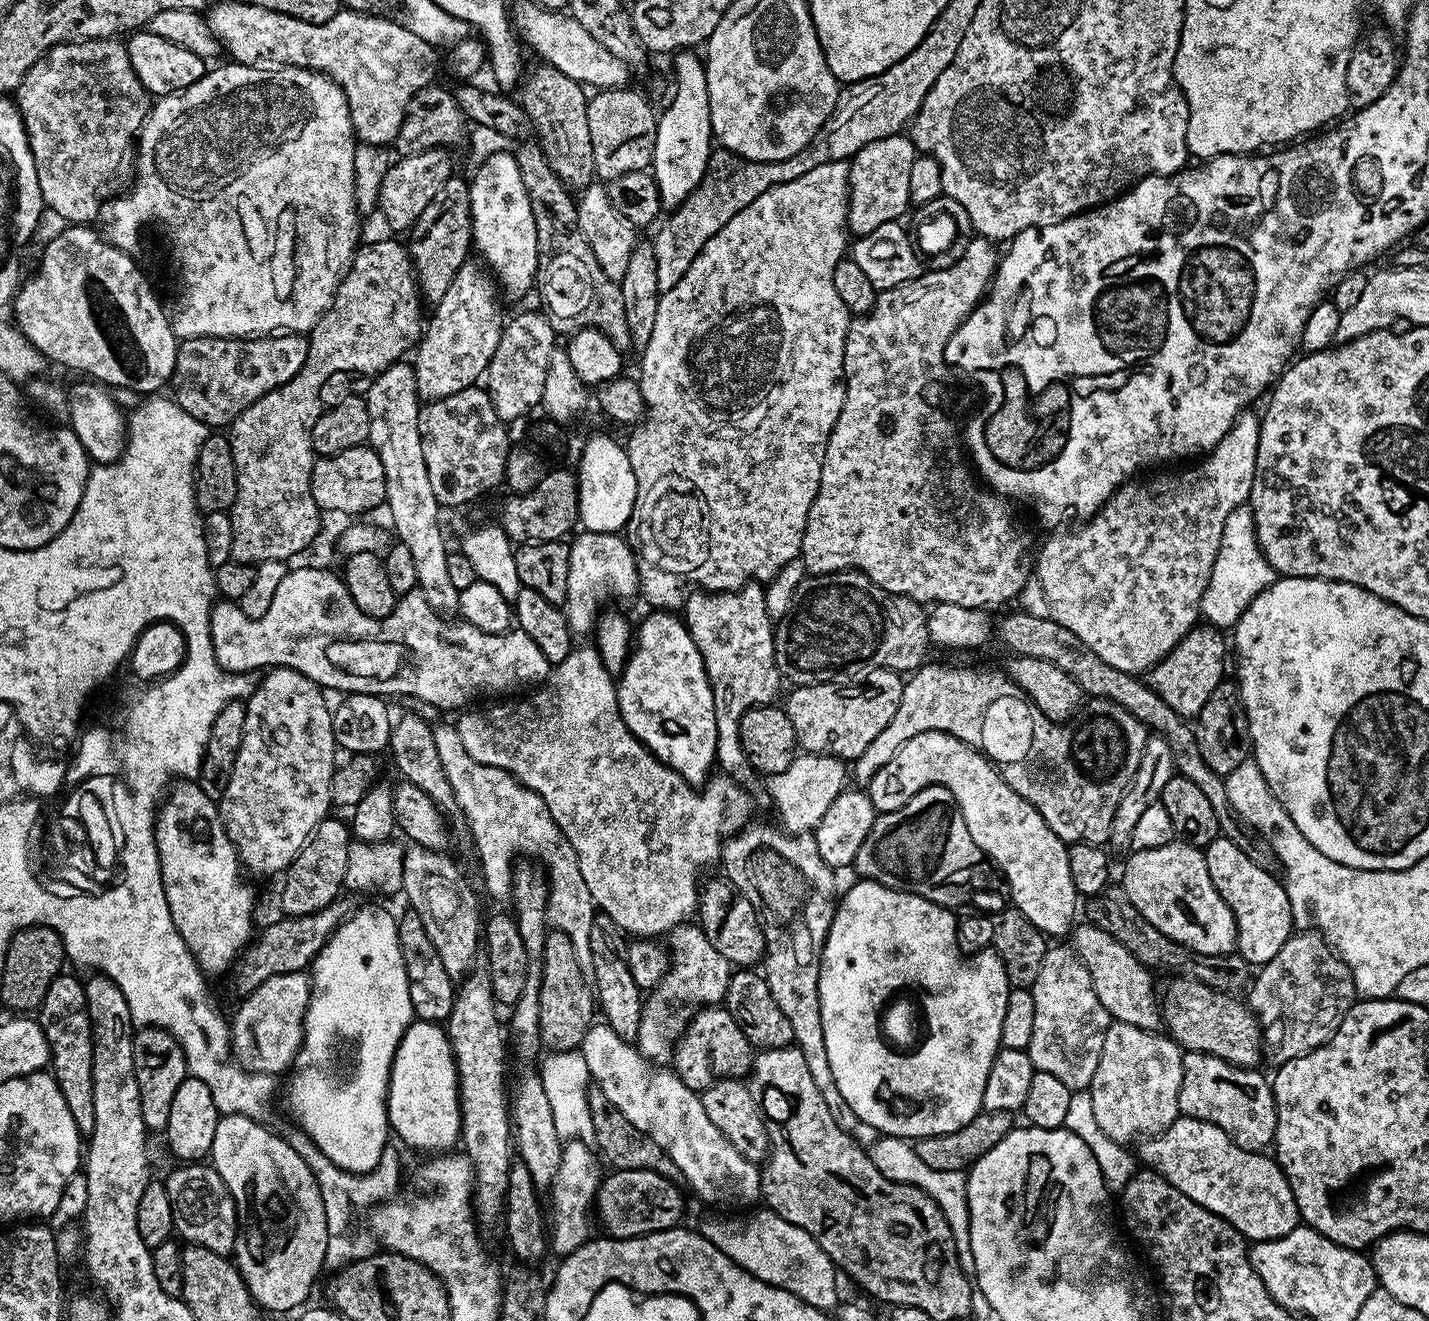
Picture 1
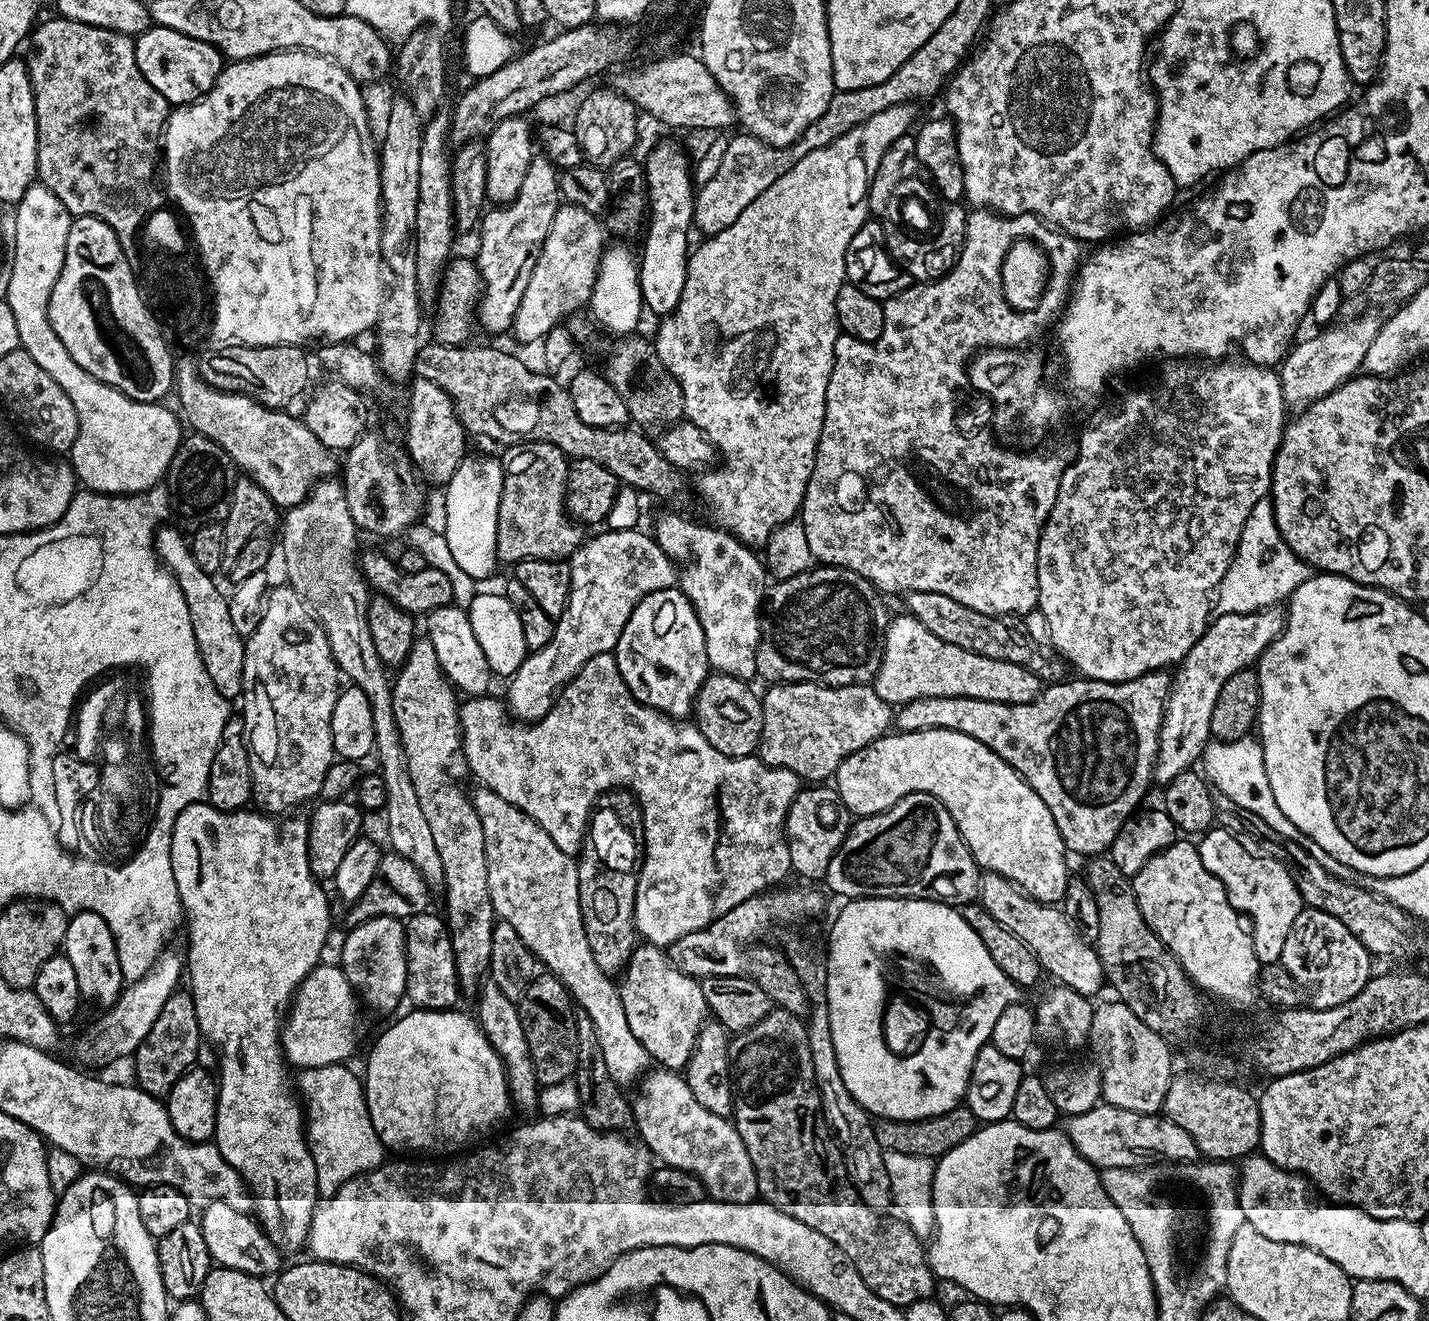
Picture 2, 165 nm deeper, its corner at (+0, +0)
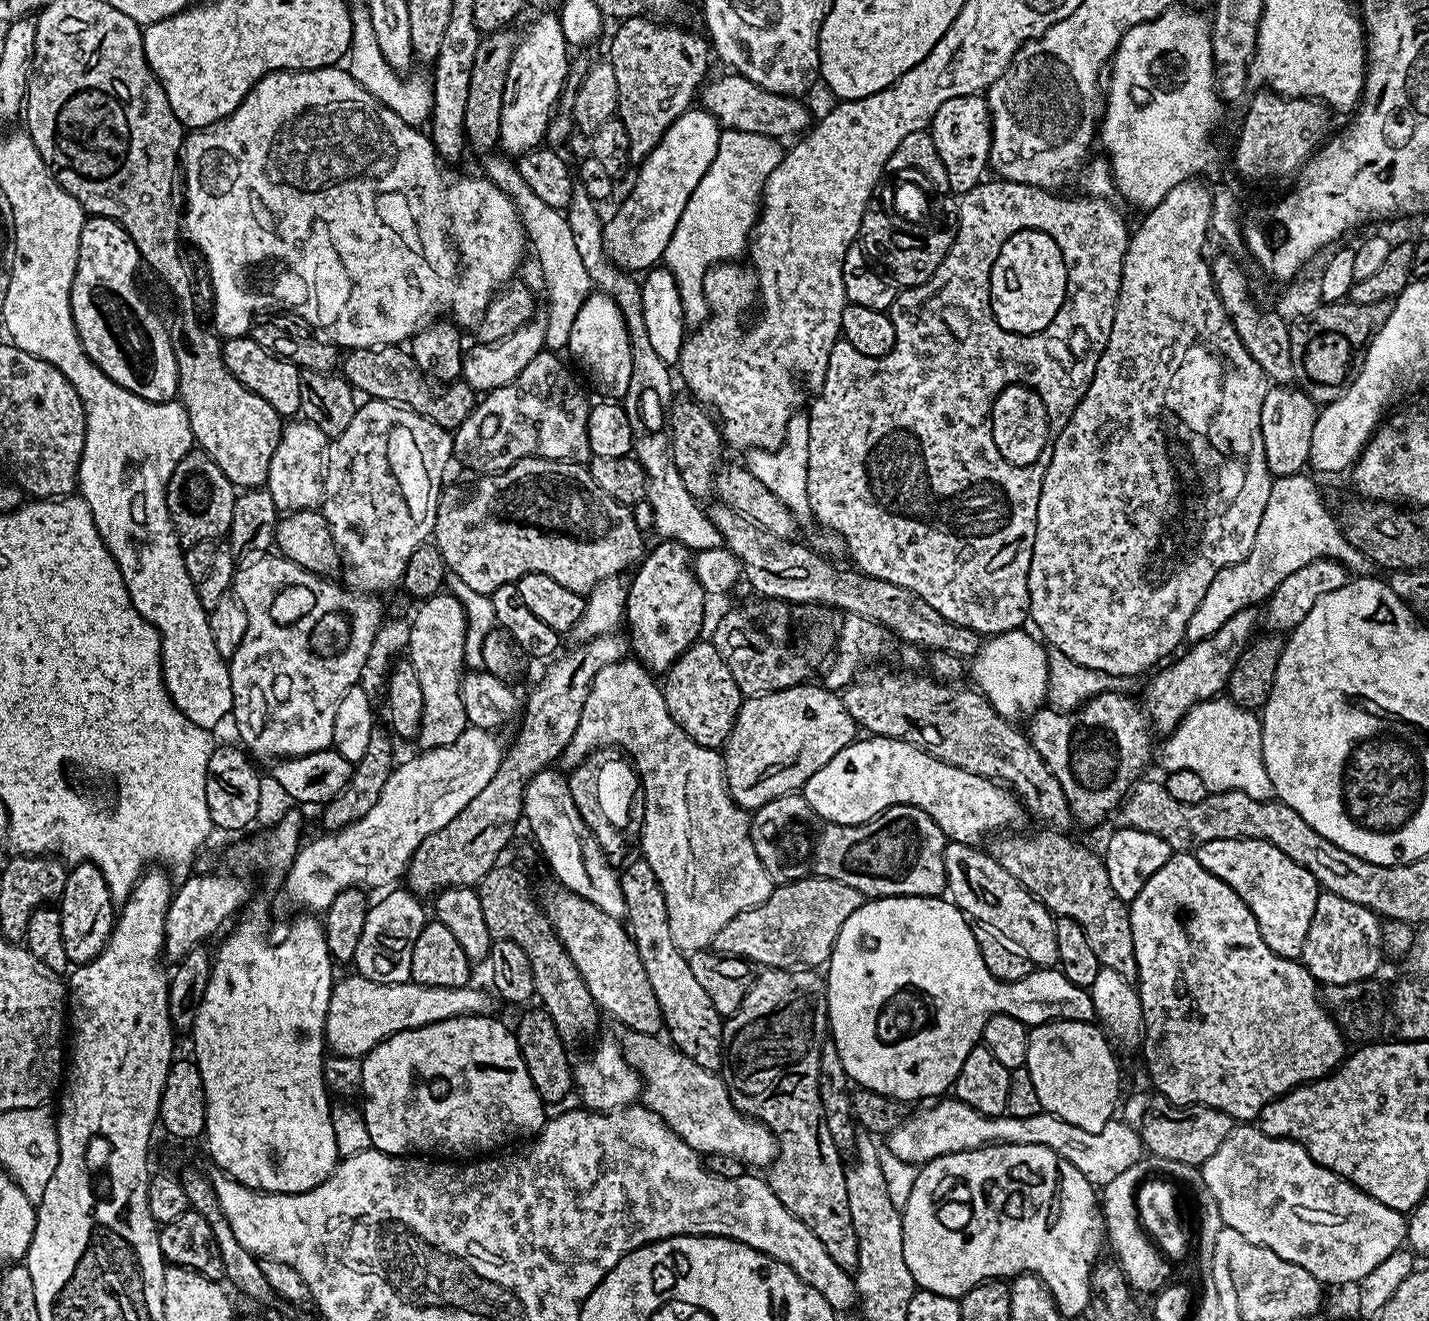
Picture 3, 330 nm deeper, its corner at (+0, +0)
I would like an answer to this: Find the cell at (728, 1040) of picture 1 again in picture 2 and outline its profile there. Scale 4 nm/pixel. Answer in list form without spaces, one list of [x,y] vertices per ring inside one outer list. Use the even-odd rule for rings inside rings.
[[[644,942],[637,945],[624,969],[618,989],[622,1007],[626,1010],[626,1019],[631,1033],[646,1048],[646,1053],[661,1069],[683,1070],[688,1066],[688,1059],[696,1045],[701,1024],[709,1015],[708,1003],[702,994],[700,980],[686,975],[679,967],[670,962],[667,953],[653,944]]]

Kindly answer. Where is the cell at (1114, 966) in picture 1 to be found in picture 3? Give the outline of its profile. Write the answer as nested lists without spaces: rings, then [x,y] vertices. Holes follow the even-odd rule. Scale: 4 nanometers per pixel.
[[[945,843],[947,895],[975,923],[990,926],[990,930],[1000,933],[1008,943],[1016,945],[1034,966],[1053,967],[1058,961],[1057,917],[1053,916],[1041,900],[1027,892],[1014,878],[1014,874],[1007,872],[996,861],[995,855],[988,853],[987,856],[982,849],[983,847],[971,844]]]

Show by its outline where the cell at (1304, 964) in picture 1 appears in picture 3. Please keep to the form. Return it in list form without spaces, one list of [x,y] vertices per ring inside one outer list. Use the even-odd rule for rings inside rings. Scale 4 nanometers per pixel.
[[[1321,891],[1310,922],[1310,934],[1306,934],[1302,957],[1304,967],[1321,985],[1373,979],[1382,957],[1381,923],[1381,917],[1366,906],[1346,902],[1346,898],[1338,898],[1338,894],[1333,892]]]

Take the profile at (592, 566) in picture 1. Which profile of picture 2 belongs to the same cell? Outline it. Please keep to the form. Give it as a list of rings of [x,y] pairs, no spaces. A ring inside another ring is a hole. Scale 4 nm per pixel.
[[[638,528],[614,531],[604,530],[604,533],[585,539],[576,551],[569,557],[571,566],[571,592],[568,595],[567,610],[556,621],[554,638],[540,651],[531,652],[523,660],[520,668],[509,679],[506,704],[511,715],[522,722],[535,722],[549,712],[552,701],[565,684],[576,676],[592,657],[600,653],[612,652],[621,637],[621,632],[629,621],[634,607],[648,593],[654,590],[673,588],[677,585],[676,570],[671,558],[665,553],[665,547],[657,543],[653,535],[640,532]]]

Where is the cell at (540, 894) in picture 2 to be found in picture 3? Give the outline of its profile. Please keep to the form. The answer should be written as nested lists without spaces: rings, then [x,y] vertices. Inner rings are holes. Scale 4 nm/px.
[[[625,1029],[622,1034],[623,1036],[618,1042],[621,1047],[621,1052],[626,1058],[628,1064],[630,1064],[631,1067],[635,1068],[637,1071],[640,1071],[641,1077],[645,1082],[643,1088],[641,1089],[640,1095],[643,1105],[655,1113],[655,1115],[659,1117],[660,1120],[664,1121],[668,1128],[674,1130],[674,1132],[678,1134],[678,1136],[682,1138],[691,1149],[699,1152],[699,1154],[702,1156],[710,1153],[732,1155],[734,1158],[738,1158],[740,1161],[744,1162],[745,1165],[752,1166],[752,1164],[754,1164],[756,1167],[760,1168],[758,1170],[765,1169],[774,1161],[776,1161],[776,1158],[780,1153],[780,1144],[777,1141],[776,1135],[774,1135],[774,1133],[767,1126],[765,1126],[764,1123],[760,1123],[752,1117],[746,1117],[743,1112],[740,1112],[735,1106],[733,1106],[733,1100],[730,1098],[728,1087],[725,1086],[724,1079],[721,1075],[718,1075],[716,1072],[710,1072],[702,1066],[698,1066],[696,1062],[694,1062],[688,1056],[685,1056],[684,1053],[678,1048],[666,1043],[663,1039],[661,1039],[662,1041],[658,1040],[660,1039],[659,1037],[651,1036],[647,1033],[635,1032],[632,1029]]]

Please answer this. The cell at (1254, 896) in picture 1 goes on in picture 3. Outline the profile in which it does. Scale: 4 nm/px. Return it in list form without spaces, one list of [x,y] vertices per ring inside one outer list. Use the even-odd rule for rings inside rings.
[[[1215,840],[1195,849],[1194,854],[1207,872],[1229,884],[1243,898],[1258,922],[1266,946],[1274,954],[1287,960],[1303,957],[1306,934],[1310,934],[1310,922],[1322,891],[1310,870],[1298,866],[1294,858],[1286,858],[1278,846],[1264,840]]]

